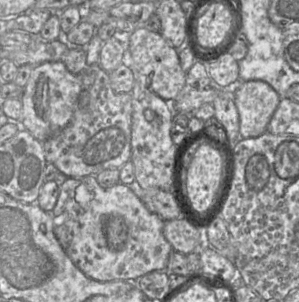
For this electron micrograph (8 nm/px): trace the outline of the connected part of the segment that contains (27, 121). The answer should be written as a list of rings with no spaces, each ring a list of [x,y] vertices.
[[[62,61],[45,62],[35,66],[21,96],[23,104],[20,119],[21,129],[26,129],[34,138],[41,142],[46,141],[69,123],[73,116],[80,92],[80,74],[69,72]]]

